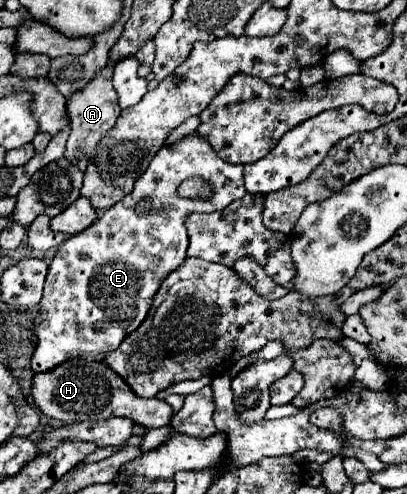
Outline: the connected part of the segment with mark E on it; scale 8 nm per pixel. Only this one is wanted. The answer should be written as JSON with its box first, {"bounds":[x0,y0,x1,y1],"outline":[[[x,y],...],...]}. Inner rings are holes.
{"bounds":[32,133,244,373],"outline":[[[196,133],[180,145],[162,147],[150,167],[136,179],[132,193],[110,207],[84,233],[68,237],[58,247],[36,315],[38,345],[32,369],[46,373],[70,359],[104,361],[144,321],[164,277],[184,263],[188,249],[186,217],[190,213],[222,211],[232,201],[242,199],[244,193],[242,165],[220,161]],[[194,175],[214,185],[212,199],[184,199],[178,195],[180,183]],[[144,199],[152,201],[150,211],[138,215],[136,207]]]}

